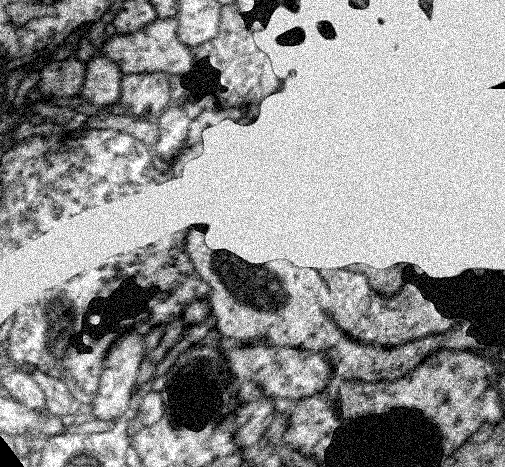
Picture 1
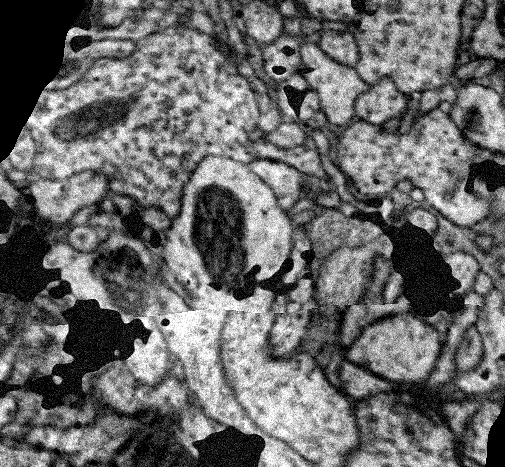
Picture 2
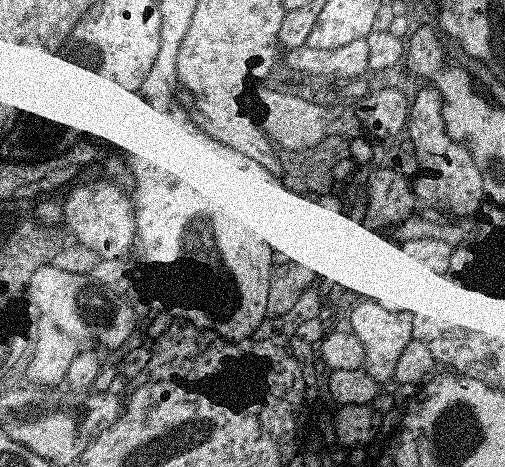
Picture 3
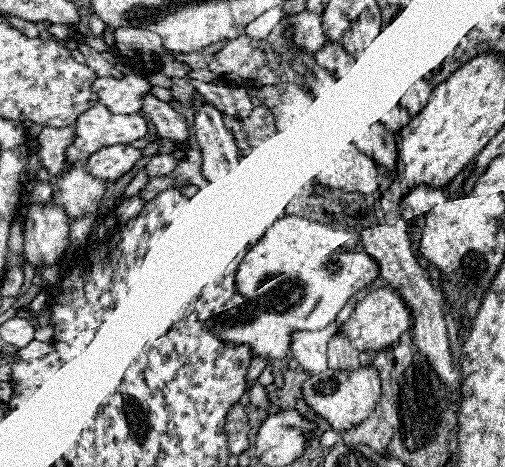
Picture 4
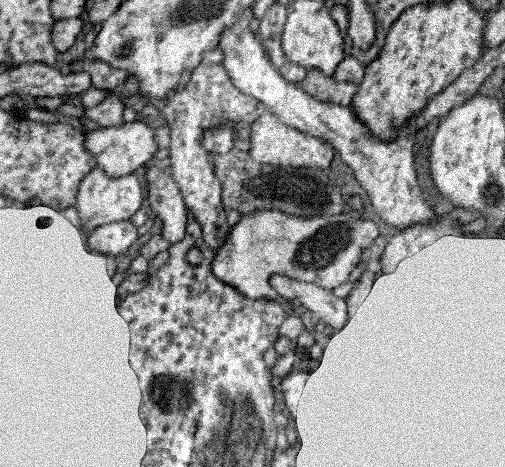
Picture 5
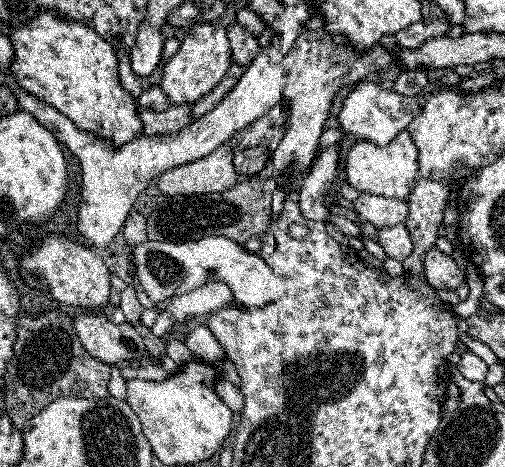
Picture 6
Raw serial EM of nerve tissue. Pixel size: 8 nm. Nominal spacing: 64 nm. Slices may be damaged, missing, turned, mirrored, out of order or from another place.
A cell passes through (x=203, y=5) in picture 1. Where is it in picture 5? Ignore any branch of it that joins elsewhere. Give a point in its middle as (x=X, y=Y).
(x=120, y=150)

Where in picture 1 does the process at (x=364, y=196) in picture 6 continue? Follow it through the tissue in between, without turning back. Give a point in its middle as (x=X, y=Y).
(x=147, y=94)

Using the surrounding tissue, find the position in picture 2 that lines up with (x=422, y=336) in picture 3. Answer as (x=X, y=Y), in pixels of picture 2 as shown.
(x=359, y=63)

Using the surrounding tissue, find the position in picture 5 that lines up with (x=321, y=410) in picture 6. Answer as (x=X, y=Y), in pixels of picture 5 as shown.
(x=188, y=420)

